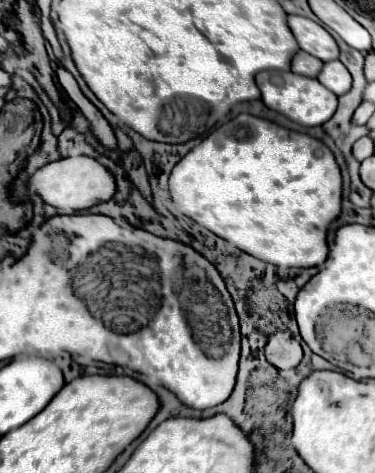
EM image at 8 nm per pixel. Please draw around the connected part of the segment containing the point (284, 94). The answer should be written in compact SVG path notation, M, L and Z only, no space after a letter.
M259 72L257 86L261 90L261 96L267 108L281 112L289 120L303 126L325 124L335 114L335 108L337 108L337 96L315 78L303 78L293 72Z

